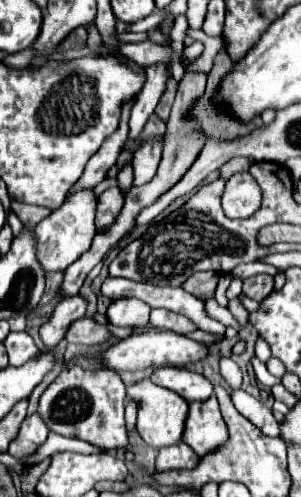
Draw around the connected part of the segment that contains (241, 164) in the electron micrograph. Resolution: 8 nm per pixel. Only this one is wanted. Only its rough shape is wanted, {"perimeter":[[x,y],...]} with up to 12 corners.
{"perimeter":[[233,158],[223,168],[219,176],[229,180],[231,174],[249,170],[251,158]]}

